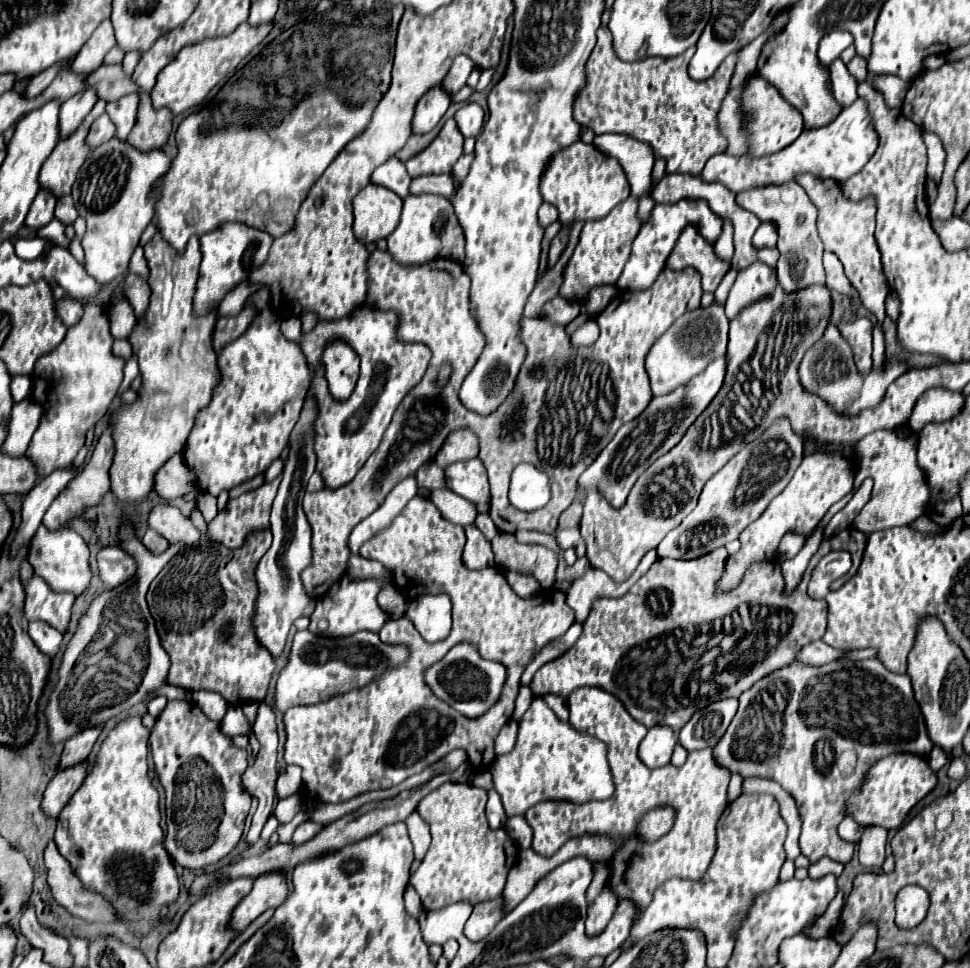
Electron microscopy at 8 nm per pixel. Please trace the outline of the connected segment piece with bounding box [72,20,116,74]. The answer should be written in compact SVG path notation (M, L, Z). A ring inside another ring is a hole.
M104 20L94 34L90 36L90 40L82 46L82 50L78 52L78 56L72 62L72 72L76 74L86 74L92 72L94 68L98 68L104 62L104 56L108 54L108 50L112 50L116 46L114 40L114 28L110 20Z

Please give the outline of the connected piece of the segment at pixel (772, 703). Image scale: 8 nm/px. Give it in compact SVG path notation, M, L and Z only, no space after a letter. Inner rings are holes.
M872 658L860 662L834 660L826 666L806 666L792 662L772 672L770 676L764 676L740 696L740 708L722 740L716 744L714 754L718 756L718 764L730 768L730 772L738 772L744 778L762 776L776 780L796 800L802 820L800 850L810 862L828 856L846 864L852 858L854 846L838 836L836 826L846 816L848 800L864 784L870 766L898 752L928 756L932 746L934 744L926 734L924 716L912 696L908 674L894 674L886 670L880 660ZM844 752L856 754L856 766L850 776L842 776L838 766Z

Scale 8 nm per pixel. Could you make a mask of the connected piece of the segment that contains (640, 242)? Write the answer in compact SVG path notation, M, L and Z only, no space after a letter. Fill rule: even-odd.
M680 200L678 204L670 204L670 206L664 206L664 204L656 204L648 222L640 228L638 232L638 238L634 240L632 244L632 254L616 282L616 286L620 290L646 290L650 288L656 278L660 276L660 272L664 270L664 264L666 264L666 258L668 254L672 252L678 236L680 236L680 230L686 226L686 224L696 224L702 232L702 236L710 242L710 244L716 244L716 240L720 238L722 234L722 226L724 226L724 220L722 216L714 214L710 204L706 204L706 200Z

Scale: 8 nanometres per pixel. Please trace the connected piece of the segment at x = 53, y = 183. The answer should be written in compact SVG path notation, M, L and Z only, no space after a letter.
M98 100L84 120L84 124L66 140L60 140L52 154L46 158L46 162L40 168L40 188L54 194L56 198L62 198L70 194L72 184L76 182L78 170L82 162L86 160L90 148L84 144L84 138L88 134L88 128L94 118L98 118L106 110L106 100Z

